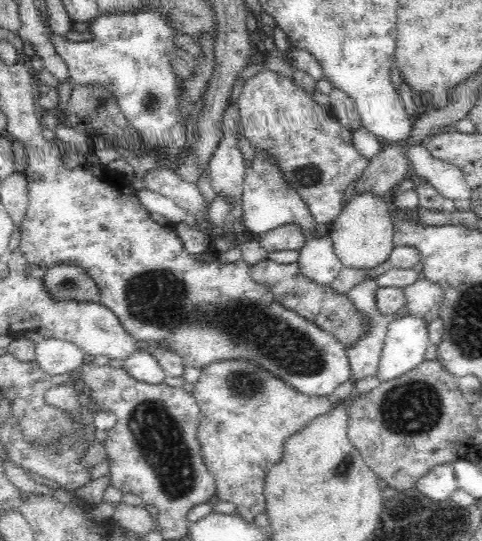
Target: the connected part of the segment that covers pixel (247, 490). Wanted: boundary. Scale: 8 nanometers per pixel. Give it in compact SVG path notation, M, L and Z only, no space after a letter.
M218 359L203 365L201 376L194 385L191 394L201 410L198 428L201 453L208 471L215 476L217 498L219 501L237 504L236 515L241 516L247 524L251 524L256 516L265 513L262 485L265 484L265 476L269 469L282 460L284 446L289 438L319 416L328 415L337 403L329 400L328 396L297 393L293 386L285 384L285 380L279 380L249 362L237 362L237 360L221 362L221 359Z

